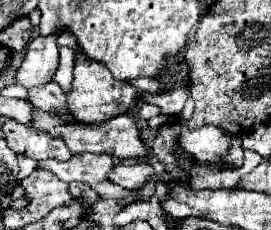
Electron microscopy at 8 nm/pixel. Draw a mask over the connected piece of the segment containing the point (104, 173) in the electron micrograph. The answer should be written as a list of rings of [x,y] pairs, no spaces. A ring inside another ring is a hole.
[[[82,153],[82,155],[74,155],[70,161],[60,163],[60,161],[38,161],[36,169],[46,169],[52,171],[60,181],[72,183],[72,181],[80,181],[90,185],[102,199],[124,199],[132,193],[132,189],[124,189],[118,187],[116,183],[112,183],[108,179],[108,173],[112,171],[112,157],[102,153],[102,155],[94,155],[94,153]]]

